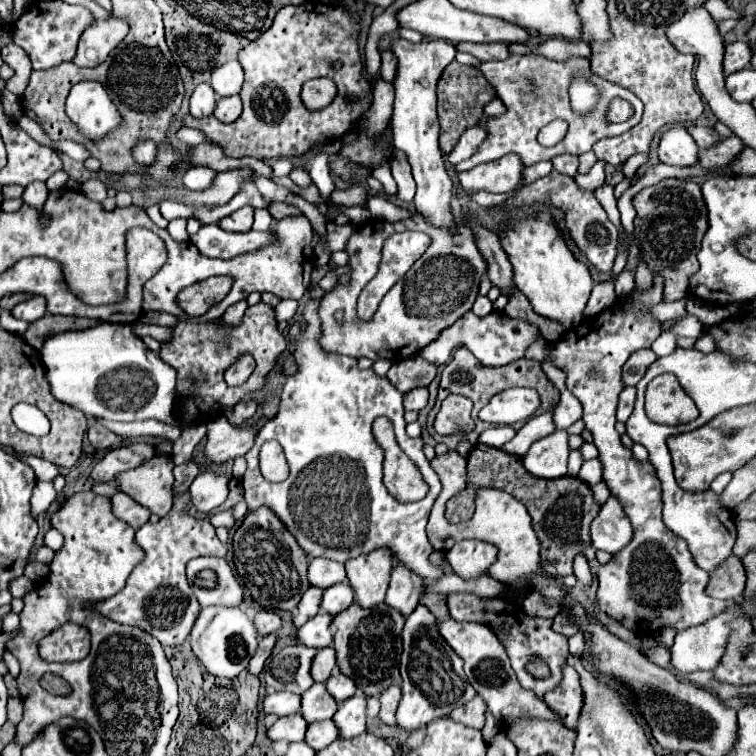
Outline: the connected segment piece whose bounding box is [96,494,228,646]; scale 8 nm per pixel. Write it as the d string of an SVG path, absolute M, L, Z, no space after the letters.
M190 496L174 500L170 514L156 524L144 524L136 530L136 544L144 550L144 560L138 562L128 578L128 584L116 596L98 602L96 610L120 624L140 626L166 646L178 646L188 636L200 614L200 604L186 580L186 564L196 556L226 556L226 546L218 540L214 526L204 518L194 518L184 512Z

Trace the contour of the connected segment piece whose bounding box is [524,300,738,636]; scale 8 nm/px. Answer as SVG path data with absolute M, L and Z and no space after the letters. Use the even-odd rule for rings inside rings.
M626 300L616 302L616 306L600 312L594 320L588 318L580 326L582 332L566 332L558 342L547 344L543 337L539 337L526 349L524 357L540 364L550 362L566 374L566 388L580 400L584 428L592 432L600 452L602 480L610 494L622 504L634 528L632 542L620 550L620 554L614 554L608 564L598 568L598 608L638 636L656 634L656 630L668 626L682 632L690 626L704 624L738 604L732 600L714 600L706 594L710 574L696 566L686 544L684 554L678 554L680 538L662 522L662 488L652 462L636 460L614 428L618 396L624 390L624 362L632 352L650 348L660 336L660 322L652 320L648 314L634 314L622 308L620 304L624 302ZM594 370L596 376L592 376Z

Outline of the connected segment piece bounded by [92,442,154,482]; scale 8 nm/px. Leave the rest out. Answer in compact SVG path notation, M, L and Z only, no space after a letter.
M128 444L116 450L106 452L106 456L94 466L92 478L94 482L112 482L118 474L132 470L154 456L154 446L150 444Z

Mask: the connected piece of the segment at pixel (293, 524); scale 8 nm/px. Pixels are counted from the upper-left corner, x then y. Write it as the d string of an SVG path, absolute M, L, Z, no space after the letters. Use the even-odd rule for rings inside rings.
M310 298L304 304L304 320L308 326L296 338L294 360L298 370L290 374L284 384L276 418L258 432L254 446L246 454L248 470L242 478L246 490L244 500L250 510L262 504L270 506L294 534L298 544L314 558L324 556L346 562L388 546L398 562L406 564L422 578L436 580L442 576L442 570L428 560L434 548L424 528L442 484L430 460L424 456L424 440L406 434L402 392L398 392L386 376L374 374L372 368L360 370L356 366L358 360L352 356L322 350L318 344L321 337L318 304L320 298ZM378 416L392 420L400 448L420 468L430 486L426 498L406 504L390 498L382 484L384 452L372 438L372 422ZM266 440L278 440L280 446L286 448L290 476L280 484L266 482L258 468L258 452Z

